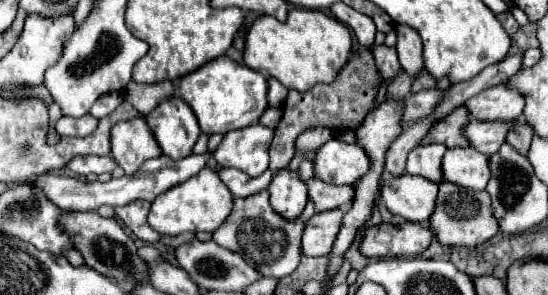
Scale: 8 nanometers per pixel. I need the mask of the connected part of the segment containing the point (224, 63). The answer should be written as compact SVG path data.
M219 56L217 60L203 64L197 72L181 78L177 88L181 98L191 106L205 134L227 134L235 128L245 128L257 122L267 108L267 78L227 56Z

